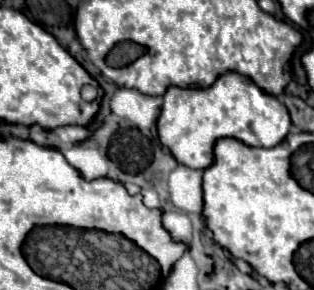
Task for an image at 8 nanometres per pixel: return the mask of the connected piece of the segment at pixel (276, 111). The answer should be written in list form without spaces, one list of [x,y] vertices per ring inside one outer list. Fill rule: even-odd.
[[[225,72],[209,88],[171,86],[163,96],[161,116],[157,120],[161,144],[169,148],[179,164],[199,170],[213,162],[213,142],[219,138],[237,138],[247,146],[271,148],[287,136],[289,128],[291,118],[287,108],[237,72]]]

